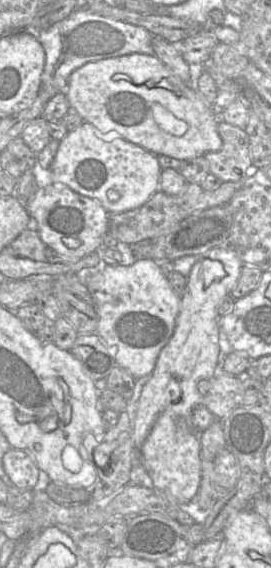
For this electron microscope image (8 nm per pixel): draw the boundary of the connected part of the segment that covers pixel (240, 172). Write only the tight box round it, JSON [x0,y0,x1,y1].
[203,121,253,182]

